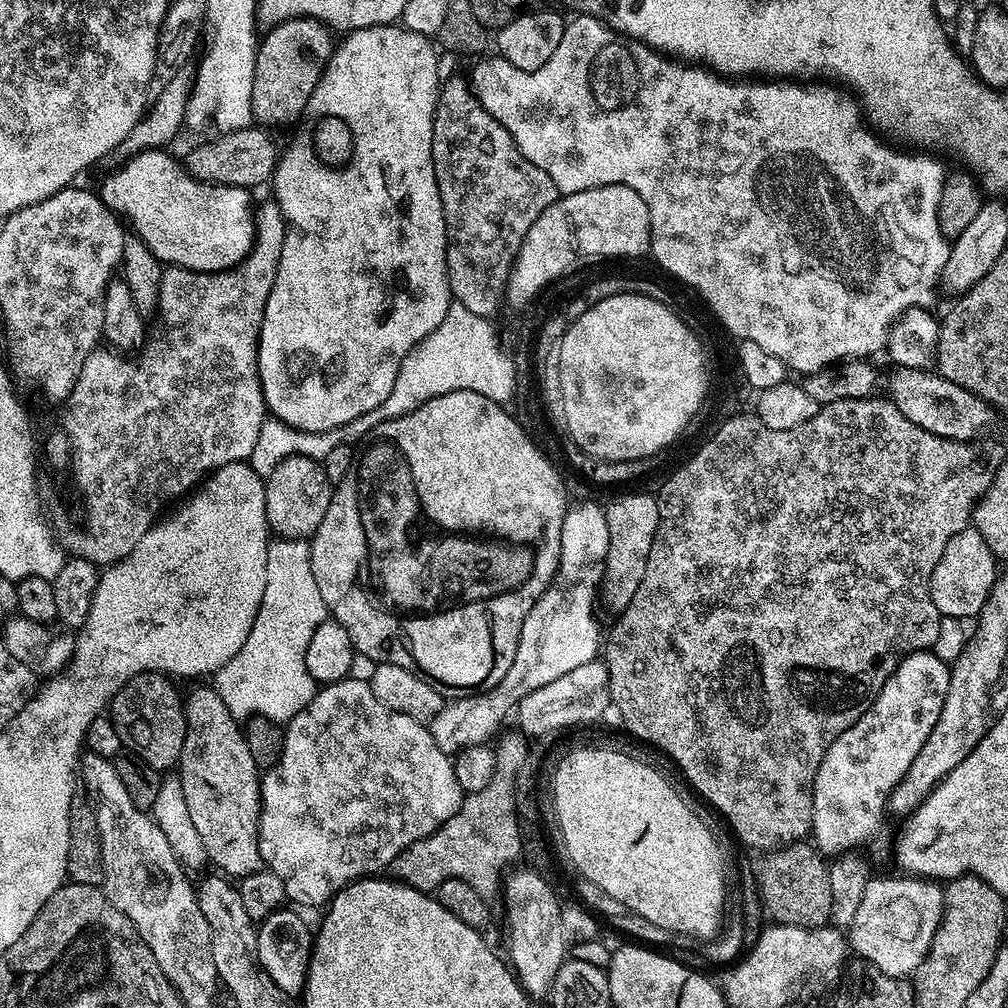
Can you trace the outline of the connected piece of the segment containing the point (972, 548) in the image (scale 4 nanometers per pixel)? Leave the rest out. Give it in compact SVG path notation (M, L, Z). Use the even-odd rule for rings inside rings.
M969 526L954 534L950 542L946 542L946 550L942 550L938 566L934 566L928 589L941 617L953 616L956 620L964 620L967 616L976 618L986 603L997 575L998 561L990 546L986 544L986 538L982 538L976 528Z

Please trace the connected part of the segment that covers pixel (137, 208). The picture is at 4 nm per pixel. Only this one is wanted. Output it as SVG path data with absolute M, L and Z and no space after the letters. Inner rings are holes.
M151 148L119 165L98 187L100 201L109 211L127 221L130 228L132 223L131 231L164 266L179 266L195 272L224 272L241 264L252 252L252 243L256 237L253 193L247 188L230 184L201 182L196 177L189 176L185 165L181 161L179 164L170 152Z

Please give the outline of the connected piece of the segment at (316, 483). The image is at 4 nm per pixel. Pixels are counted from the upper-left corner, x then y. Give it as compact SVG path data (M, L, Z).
M309 456L284 459L265 481L267 522L269 529L283 539L311 537L325 517L332 501L333 485L326 478L323 465Z

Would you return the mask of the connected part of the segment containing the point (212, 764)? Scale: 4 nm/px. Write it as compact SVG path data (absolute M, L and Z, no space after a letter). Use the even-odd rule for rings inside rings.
M215 687L196 688L189 696L187 693L183 701L188 729L180 755L178 779L190 820L201 838L207 859L216 863L221 868L217 868L221 873L229 877L236 876L232 878L243 878L251 872L259 872L264 864L260 853L261 777L254 762L254 754L250 754L247 735L242 731L236 717L230 714L226 702L217 694Z

